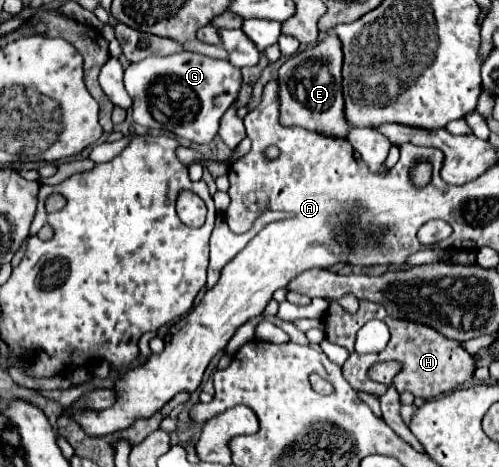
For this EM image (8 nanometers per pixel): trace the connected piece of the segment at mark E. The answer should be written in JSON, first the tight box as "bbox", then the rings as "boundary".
{"bbox":[280,34,354,138],"boundary":[[[330,34],[326,40],[316,46],[308,46],[302,52],[288,58],[280,72],[280,122],[284,126],[300,126],[314,130],[324,136],[346,138],[354,128],[344,118],[344,98],[342,98],[342,46],[336,34]]]}

